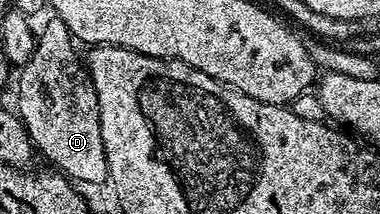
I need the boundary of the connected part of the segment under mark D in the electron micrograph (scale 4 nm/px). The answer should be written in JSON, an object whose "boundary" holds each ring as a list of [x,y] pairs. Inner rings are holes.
{"boundary":[[[57,17],[38,34],[33,57],[18,72],[16,112],[26,127],[34,148],[53,163],[62,174],[74,182],[89,185],[108,182],[108,159],[105,157],[104,141],[101,136],[100,109],[97,105],[95,86],[82,60],[75,53],[75,41],[71,31]]]}

